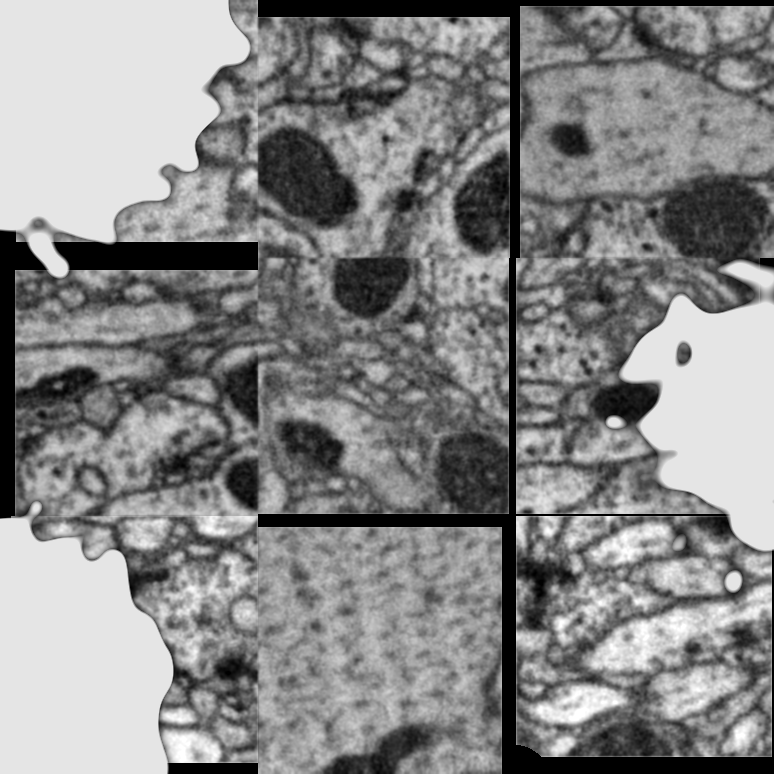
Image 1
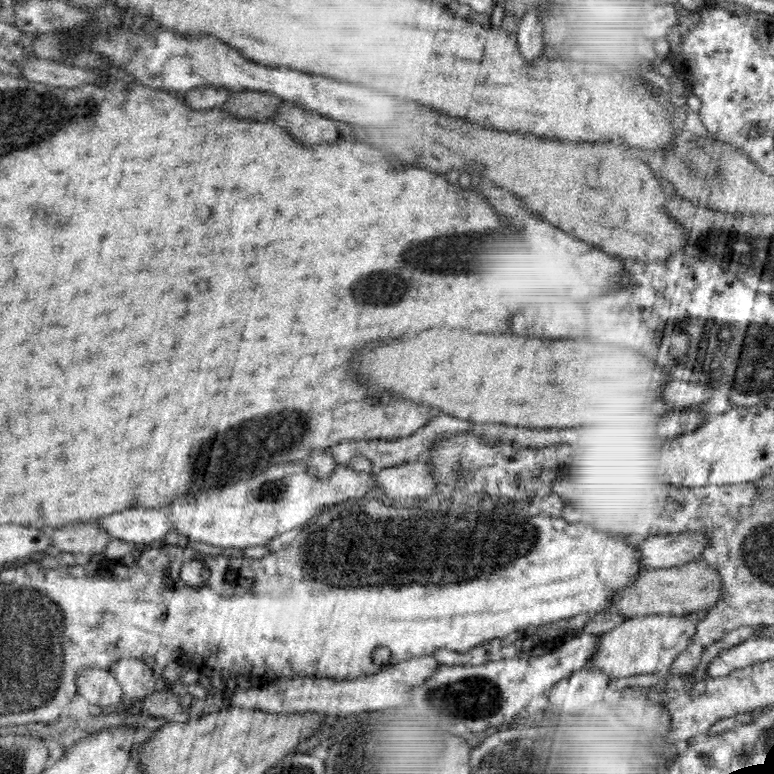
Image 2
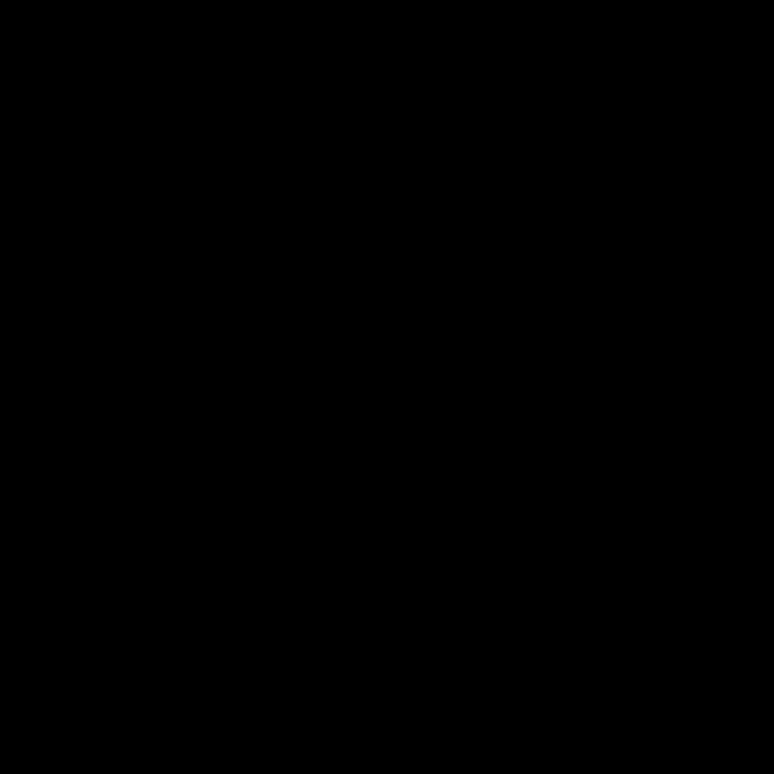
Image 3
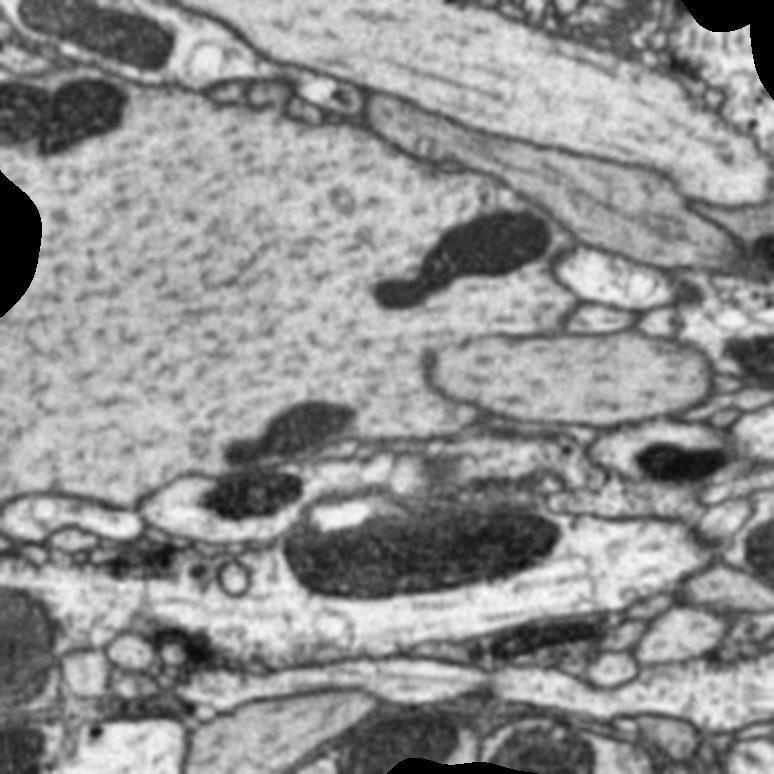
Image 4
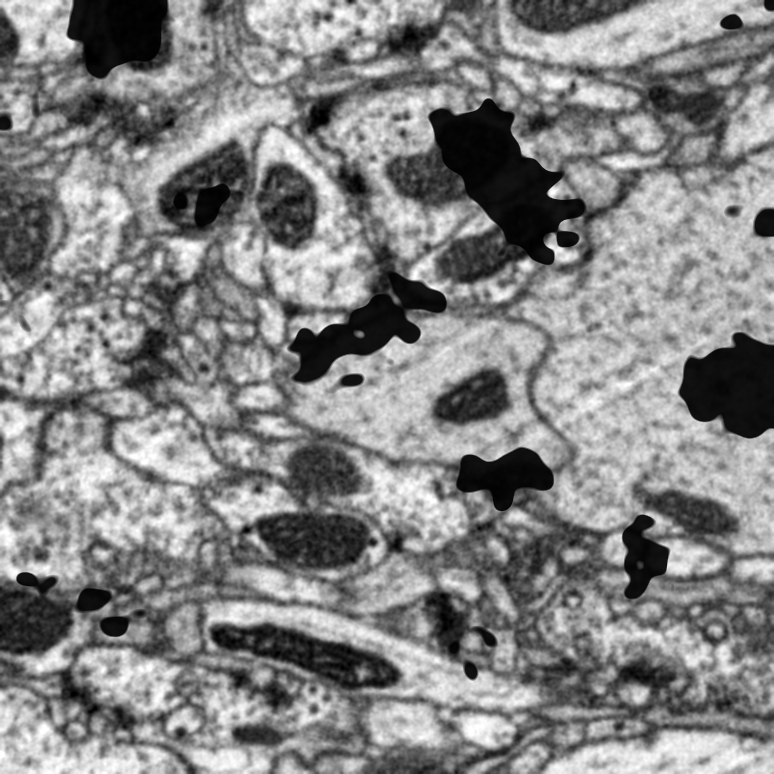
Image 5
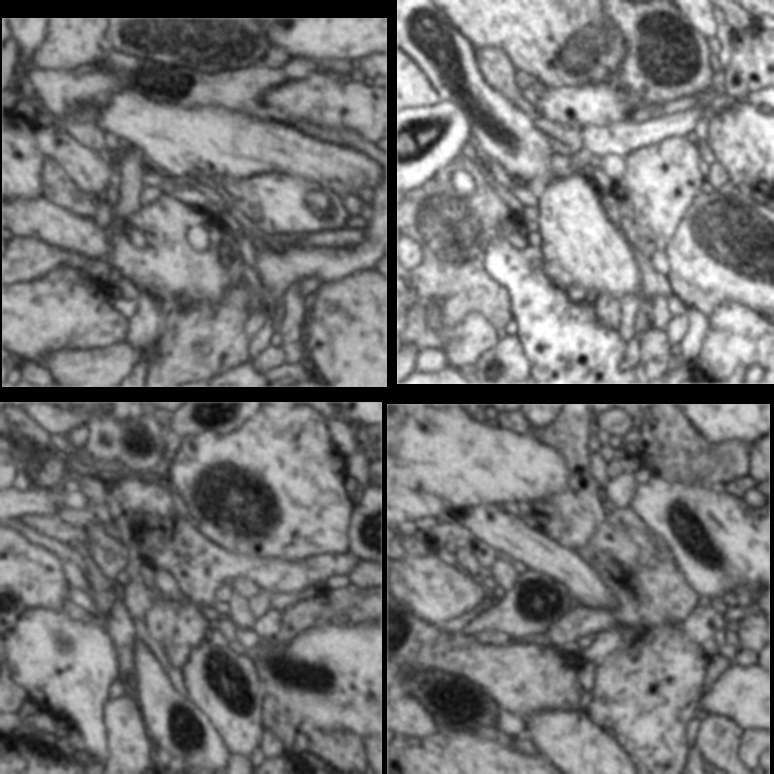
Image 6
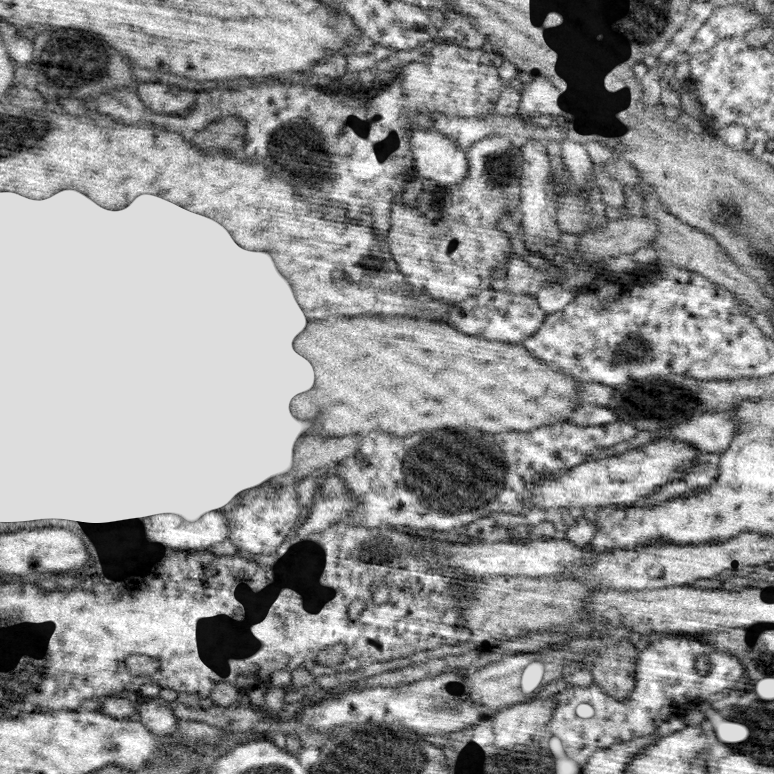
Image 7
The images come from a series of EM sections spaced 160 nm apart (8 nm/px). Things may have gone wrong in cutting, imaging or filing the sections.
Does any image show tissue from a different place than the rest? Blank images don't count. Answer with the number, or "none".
6

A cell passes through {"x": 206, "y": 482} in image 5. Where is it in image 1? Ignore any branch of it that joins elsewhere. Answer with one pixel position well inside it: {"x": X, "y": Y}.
{"x": 599, "y": 443}

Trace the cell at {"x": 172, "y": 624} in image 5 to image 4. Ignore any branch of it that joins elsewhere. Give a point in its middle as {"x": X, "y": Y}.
{"x": 680, "y": 739}

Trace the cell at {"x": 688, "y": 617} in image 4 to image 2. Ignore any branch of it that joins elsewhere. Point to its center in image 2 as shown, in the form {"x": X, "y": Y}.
{"x": 641, "y": 645}

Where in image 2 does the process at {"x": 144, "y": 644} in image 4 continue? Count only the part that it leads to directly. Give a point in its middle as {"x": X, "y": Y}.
{"x": 138, "y": 681}

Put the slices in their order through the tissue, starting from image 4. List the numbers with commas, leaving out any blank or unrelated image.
4, 2, 7, 1, 5

